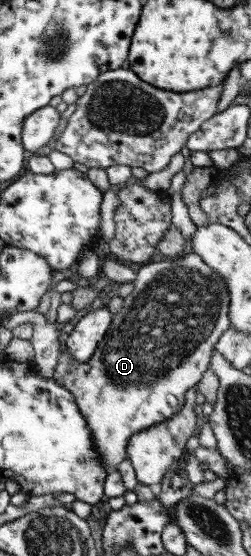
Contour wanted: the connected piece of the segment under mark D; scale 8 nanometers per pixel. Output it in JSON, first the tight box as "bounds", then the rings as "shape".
{"bounds":[52,250,229,472],"shape":[[[187,250],[186,253],[176,258],[170,257],[166,261],[144,264],[135,275],[136,280],[132,283],[134,289],[132,289],[132,292],[127,297],[124,297],[122,308],[114,315],[110,328],[107,330],[104,338],[96,344],[96,348],[94,348],[90,359],[84,363],[77,362],[72,355],[70,355],[70,352],[61,348],[52,376],[54,383],[60,385],[60,387],[64,387],[64,389],[68,391],[67,393],[70,393],[70,396],[73,397],[76,408],[78,412],[80,412],[80,415],[84,417],[86,427],[88,427],[88,431],[90,431],[90,437],[92,437],[92,443],[94,443],[94,451],[98,453],[100,463],[104,465],[104,468],[106,468],[108,472],[113,470],[120,461],[124,461],[124,457],[127,457],[125,444],[133,433],[164,421],[182,409],[185,403],[185,394],[188,392],[188,389],[192,389],[194,385],[197,385],[197,381],[202,377],[202,372],[208,368],[210,356],[212,356],[212,350],[214,350],[214,344],[218,342],[219,336],[229,329],[229,298],[225,291],[225,285],[220,280],[220,277],[218,277],[210,267],[206,266],[201,261],[201,258],[194,252]]]}

